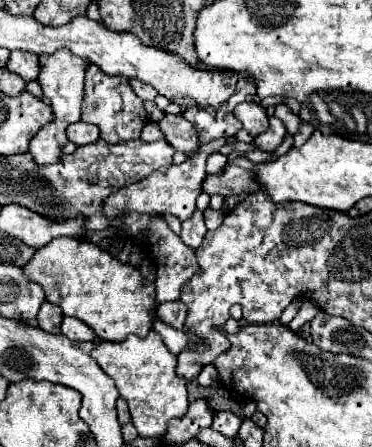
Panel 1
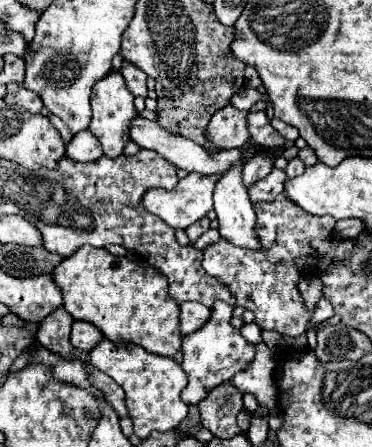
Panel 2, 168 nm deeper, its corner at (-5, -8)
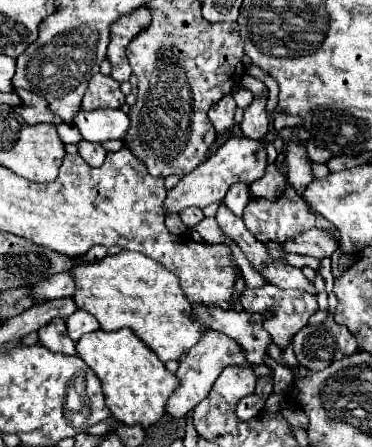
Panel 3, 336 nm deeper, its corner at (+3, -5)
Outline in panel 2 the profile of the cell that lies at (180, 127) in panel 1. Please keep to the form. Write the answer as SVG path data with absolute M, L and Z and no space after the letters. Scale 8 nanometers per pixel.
M136 116L136 120L132 120L132 140L142 148L150 148L150 150L158 152L162 158L172 162L176 168L184 168L186 172L198 172L204 176L220 174L220 178L216 182L216 194L214 194L214 212L220 222L220 226L218 226L220 236L240 248L260 248L260 242L256 240L256 234L254 234L254 224L256 224L254 206L252 206L248 192L244 188L244 182L242 182L244 160L242 160L240 150L210 152L210 150L202 148L200 144L196 144L194 140L190 140L186 136L178 136L178 134L166 130L164 126L150 122L142 116Z

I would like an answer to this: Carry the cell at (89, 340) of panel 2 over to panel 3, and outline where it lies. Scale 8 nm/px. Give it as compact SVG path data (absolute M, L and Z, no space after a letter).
M80 309L66 319L66 325L68 325L68 337L72 341L78 341L82 335L100 329L98 319L86 311L80 311Z

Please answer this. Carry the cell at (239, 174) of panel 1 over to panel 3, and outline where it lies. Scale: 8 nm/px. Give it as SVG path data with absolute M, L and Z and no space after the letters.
M272 163L266 169L266 175L260 181L254 181L250 187L250 193L254 197L264 197L268 201L276 201L280 197L280 193L284 193L284 189L288 187L288 181L284 179L284 173L280 173L280 169Z

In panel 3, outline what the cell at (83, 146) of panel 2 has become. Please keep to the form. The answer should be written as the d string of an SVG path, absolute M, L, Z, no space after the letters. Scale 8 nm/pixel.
M80 141L78 143L78 153L90 167L100 167L104 163L104 159L106 159L106 149L100 143Z

